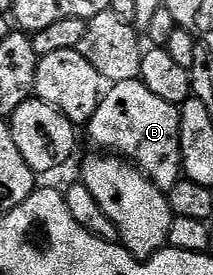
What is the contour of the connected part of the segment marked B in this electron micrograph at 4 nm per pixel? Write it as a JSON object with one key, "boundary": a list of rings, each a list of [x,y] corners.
{"boundary":[[[140,79],[111,84],[100,96],[97,110],[90,122],[86,124],[85,132],[91,135],[92,142],[99,147],[96,149],[106,150],[134,164],[163,192],[168,192],[183,176],[183,155],[179,141],[179,108],[157,98],[157,94],[150,92],[149,86],[145,86]]]}

